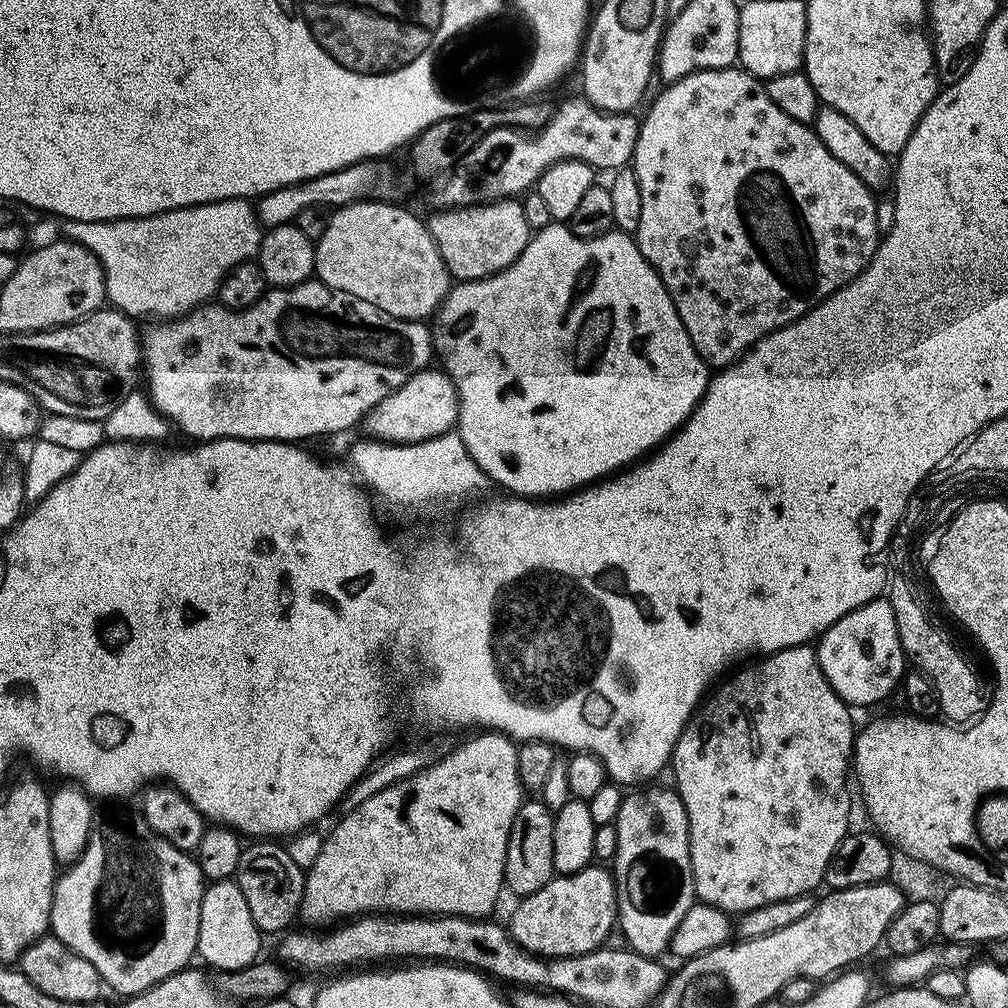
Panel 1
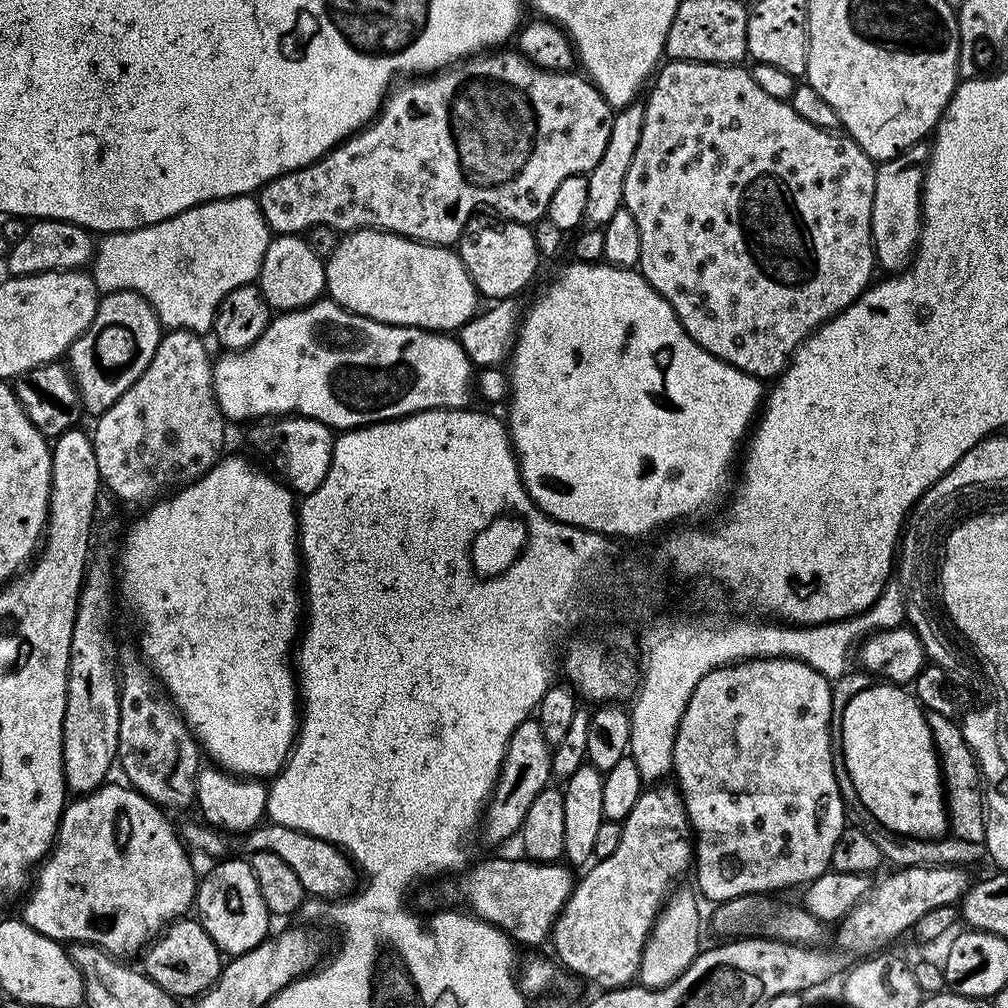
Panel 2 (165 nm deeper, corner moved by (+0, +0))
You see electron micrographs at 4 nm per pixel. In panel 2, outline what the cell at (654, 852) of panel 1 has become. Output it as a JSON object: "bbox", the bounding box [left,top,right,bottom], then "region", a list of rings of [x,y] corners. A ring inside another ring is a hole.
{"bbox":[638,892,702,988],"region":[[[675,892],[665,899],[664,907],[657,914],[652,933],[648,935],[648,941],[642,950],[638,980],[646,988],[665,988],[670,982],[678,979],[702,951],[697,897],[692,897],[688,892]]]}

